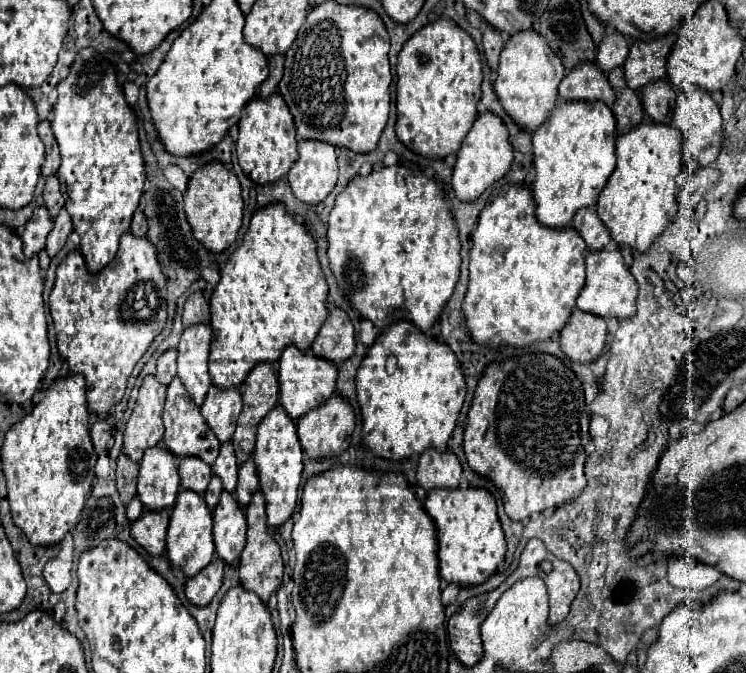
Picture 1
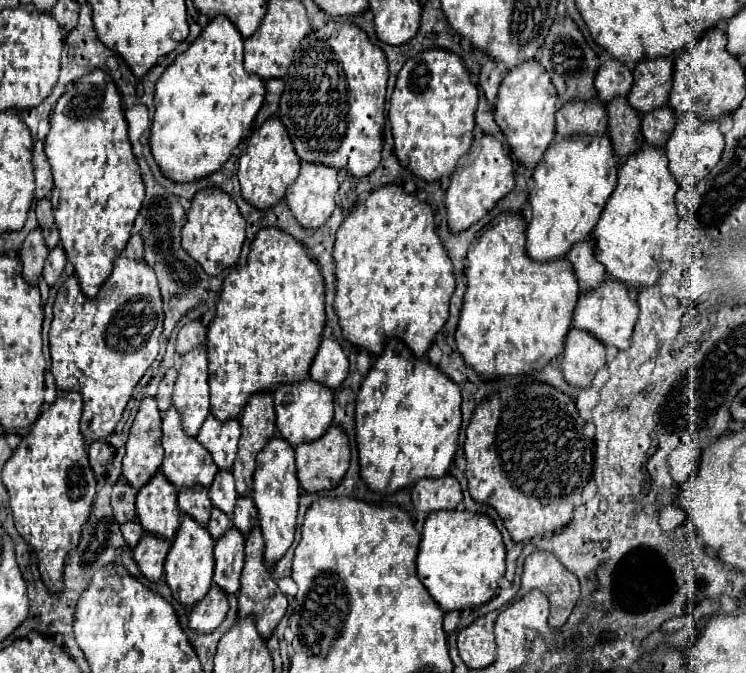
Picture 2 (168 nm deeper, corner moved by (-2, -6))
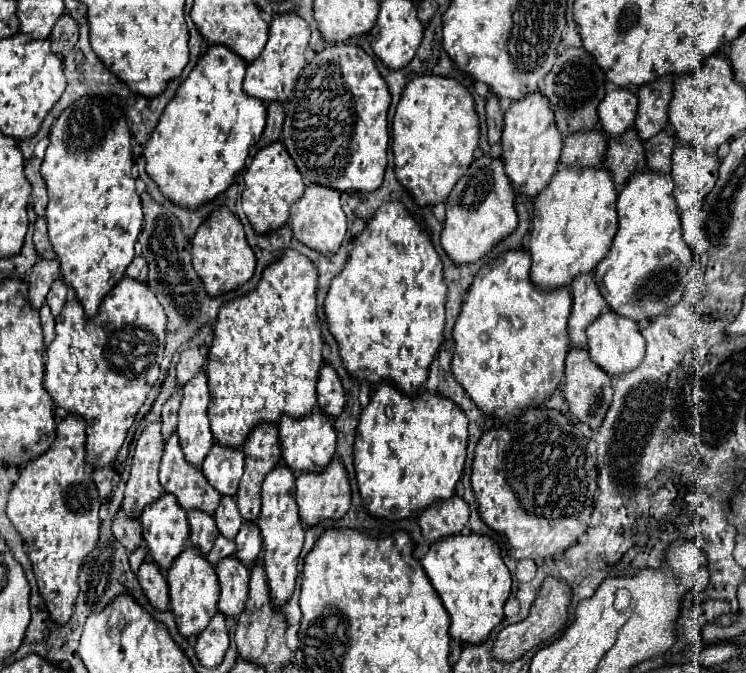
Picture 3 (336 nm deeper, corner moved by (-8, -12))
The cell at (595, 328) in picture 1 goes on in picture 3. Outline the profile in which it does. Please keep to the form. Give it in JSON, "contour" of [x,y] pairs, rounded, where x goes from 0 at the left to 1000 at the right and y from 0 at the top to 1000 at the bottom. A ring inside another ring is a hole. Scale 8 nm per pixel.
{"contour":[[[769,517],[761,523],[761,532],[759,532],[759,559],[753,571],[753,585],[764,600],[764,615],[772,618],[772,624],[777,627],[791,630],[794,639],[799,639],[802,627],[807,627],[807,621],[812,618],[812,609],[820,594],[818,559],[791,535],[791,526],[783,517]]]}

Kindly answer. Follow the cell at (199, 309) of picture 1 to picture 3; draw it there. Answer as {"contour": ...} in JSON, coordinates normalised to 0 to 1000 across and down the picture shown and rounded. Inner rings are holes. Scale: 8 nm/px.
{"contour":[[[268,514],[249,517],[241,526],[241,535],[236,544],[236,568],[249,571],[255,565],[255,559],[260,559],[260,553],[273,547],[273,541],[276,541],[276,529],[273,529],[273,520]]]}

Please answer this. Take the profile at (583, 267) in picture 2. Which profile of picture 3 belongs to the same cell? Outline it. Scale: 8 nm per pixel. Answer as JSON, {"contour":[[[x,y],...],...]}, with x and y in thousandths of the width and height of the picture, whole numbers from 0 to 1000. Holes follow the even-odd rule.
{"contour":[[[775,407],[767,416],[764,431],[769,443],[767,470],[761,475],[761,493],[767,508],[764,514],[786,514],[786,484],[796,478],[807,464],[812,464],[815,455],[794,407]]]}

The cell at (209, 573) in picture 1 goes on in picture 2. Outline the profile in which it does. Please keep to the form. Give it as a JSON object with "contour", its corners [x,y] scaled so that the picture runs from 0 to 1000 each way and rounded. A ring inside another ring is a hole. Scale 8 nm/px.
{"contour":[[[284,871],[279,886],[255,909],[255,933],[265,942],[287,939],[306,912],[306,892],[295,874]]]}

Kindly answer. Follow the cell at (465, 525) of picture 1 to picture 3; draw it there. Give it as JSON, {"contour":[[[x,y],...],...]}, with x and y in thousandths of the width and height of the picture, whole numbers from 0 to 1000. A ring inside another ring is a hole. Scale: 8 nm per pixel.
{"contour":[[[635,790],[627,793],[609,793],[609,796],[595,796],[592,802],[584,802],[576,808],[576,817],[566,829],[566,844],[571,856],[576,859],[582,877],[587,880],[601,915],[603,915],[603,945],[617,951],[617,954],[633,954],[641,957],[654,948],[660,933],[665,933],[673,918],[676,918],[676,895],[684,886],[684,871],[686,871],[686,856],[684,847],[678,844],[670,811],[657,799],[657,796],[643,796]]]}

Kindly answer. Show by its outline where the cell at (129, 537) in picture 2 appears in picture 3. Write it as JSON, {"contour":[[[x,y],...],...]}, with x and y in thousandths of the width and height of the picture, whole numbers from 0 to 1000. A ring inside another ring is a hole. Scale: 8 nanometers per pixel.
{"contour":[[[185,811],[185,817],[182,814],[177,817],[177,823],[174,823],[174,841],[177,841],[180,850],[185,850],[185,841],[193,835],[196,823],[198,823],[198,814],[196,811]]]}

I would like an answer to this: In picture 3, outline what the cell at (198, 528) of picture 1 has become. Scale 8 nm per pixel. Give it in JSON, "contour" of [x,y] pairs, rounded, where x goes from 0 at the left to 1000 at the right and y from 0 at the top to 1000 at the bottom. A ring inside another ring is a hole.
{"contour":[[[252,811],[225,844],[225,874],[228,874],[228,903],[236,915],[236,927],[244,945],[257,945],[271,939],[284,915],[292,909],[292,856],[284,844],[284,838],[276,832],[276,826],[260,814]]]}

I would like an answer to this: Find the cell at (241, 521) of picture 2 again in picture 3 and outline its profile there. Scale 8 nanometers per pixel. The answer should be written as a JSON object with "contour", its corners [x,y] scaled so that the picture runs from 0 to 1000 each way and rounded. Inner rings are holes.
{"contour":[[[327,776],[319,796],[316,796],[316,820],[314,826],[319,826],[319,832],[324,832],[330,841],[340,838],[340,832],[346,832],[349,817],[351,817],[351,796],[349,796],[349,785],[343,776]]]}

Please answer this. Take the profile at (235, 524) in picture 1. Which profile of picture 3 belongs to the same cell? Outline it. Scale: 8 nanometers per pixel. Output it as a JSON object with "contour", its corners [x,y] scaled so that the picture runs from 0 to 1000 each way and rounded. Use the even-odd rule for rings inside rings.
{"contour":[[[306,826],[290,838],[290,853],[295,865],[292,906],[303,915],[319,915],[330,897],[335,847],[316,826]]]}

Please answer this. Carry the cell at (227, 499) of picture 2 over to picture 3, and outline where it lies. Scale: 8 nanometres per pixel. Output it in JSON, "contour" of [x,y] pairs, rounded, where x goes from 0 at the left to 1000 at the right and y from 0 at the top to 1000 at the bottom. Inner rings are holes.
{"contour":[[[298,737],[295,749],[287,761],[287,773],[290,773],[290,782],[298,796],[303,796],[306,802],[316,799],[316,793],[324,782],[324,767],[322,767],[316,743],[311,737]]]}

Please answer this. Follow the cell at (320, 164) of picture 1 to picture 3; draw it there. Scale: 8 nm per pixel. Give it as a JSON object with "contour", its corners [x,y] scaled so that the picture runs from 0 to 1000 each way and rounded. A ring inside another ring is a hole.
{"contour":[[[413,273],[405,294],[389,306],[389,327],[386,327],[394,351],[410,363],[413,368],[421,368],[426,374],[450,374],[461,357],[464,348],[464,321],[458,312],[458,291],[448,279],[437,279],[429,273]]]}

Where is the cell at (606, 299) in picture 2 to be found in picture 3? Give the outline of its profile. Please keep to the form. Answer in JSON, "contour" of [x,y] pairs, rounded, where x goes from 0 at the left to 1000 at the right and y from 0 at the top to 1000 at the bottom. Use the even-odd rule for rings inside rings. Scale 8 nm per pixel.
{"contour":[[[820,461],[802,470],[802,475],[796,475],[786,487],[786,499],[788,499],[788,526],[791,526],[791,532],[804,547],[810,547],[818,559],[850,550],[863,532],[863,499],[858,496],[855,478],[850,478],[845,473],[836,473],[826,464],[820,464]]]}

